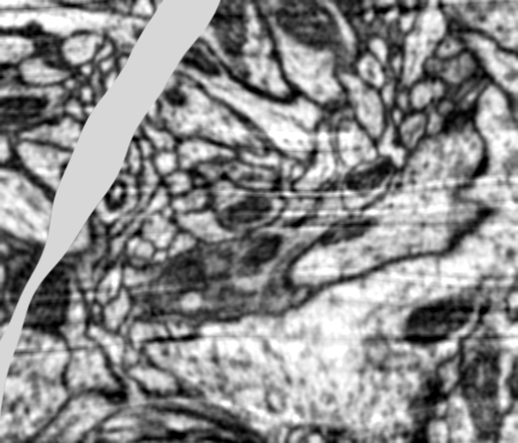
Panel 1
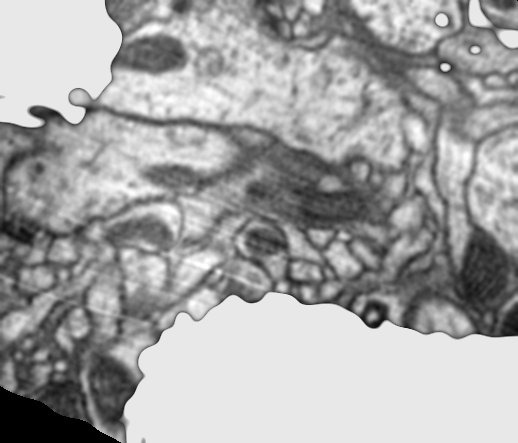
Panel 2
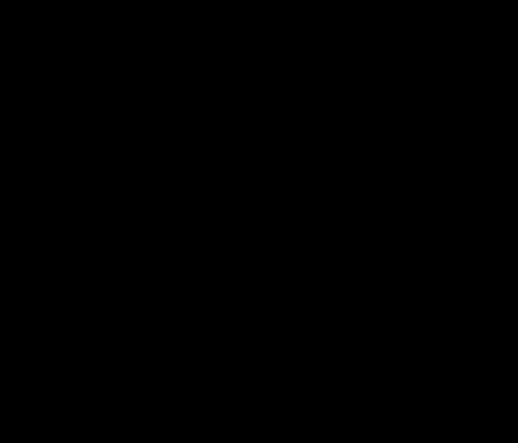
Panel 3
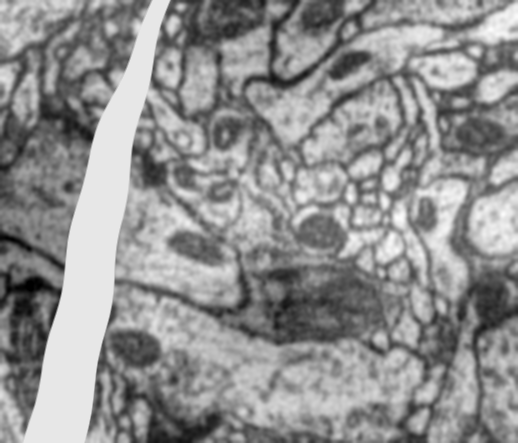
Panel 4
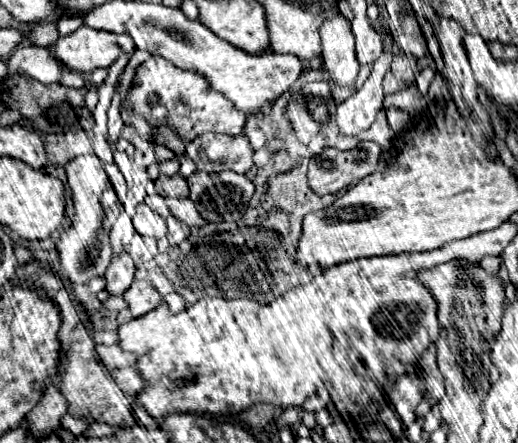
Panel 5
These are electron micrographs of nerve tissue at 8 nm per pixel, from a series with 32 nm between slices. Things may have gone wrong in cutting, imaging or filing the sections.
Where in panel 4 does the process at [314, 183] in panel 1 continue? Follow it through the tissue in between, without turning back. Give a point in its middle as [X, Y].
[268, 178]

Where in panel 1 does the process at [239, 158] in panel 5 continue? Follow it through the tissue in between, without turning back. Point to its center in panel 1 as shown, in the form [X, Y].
[257, 179]

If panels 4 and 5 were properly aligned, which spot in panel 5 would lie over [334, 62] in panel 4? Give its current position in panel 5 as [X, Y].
[204, 39]

